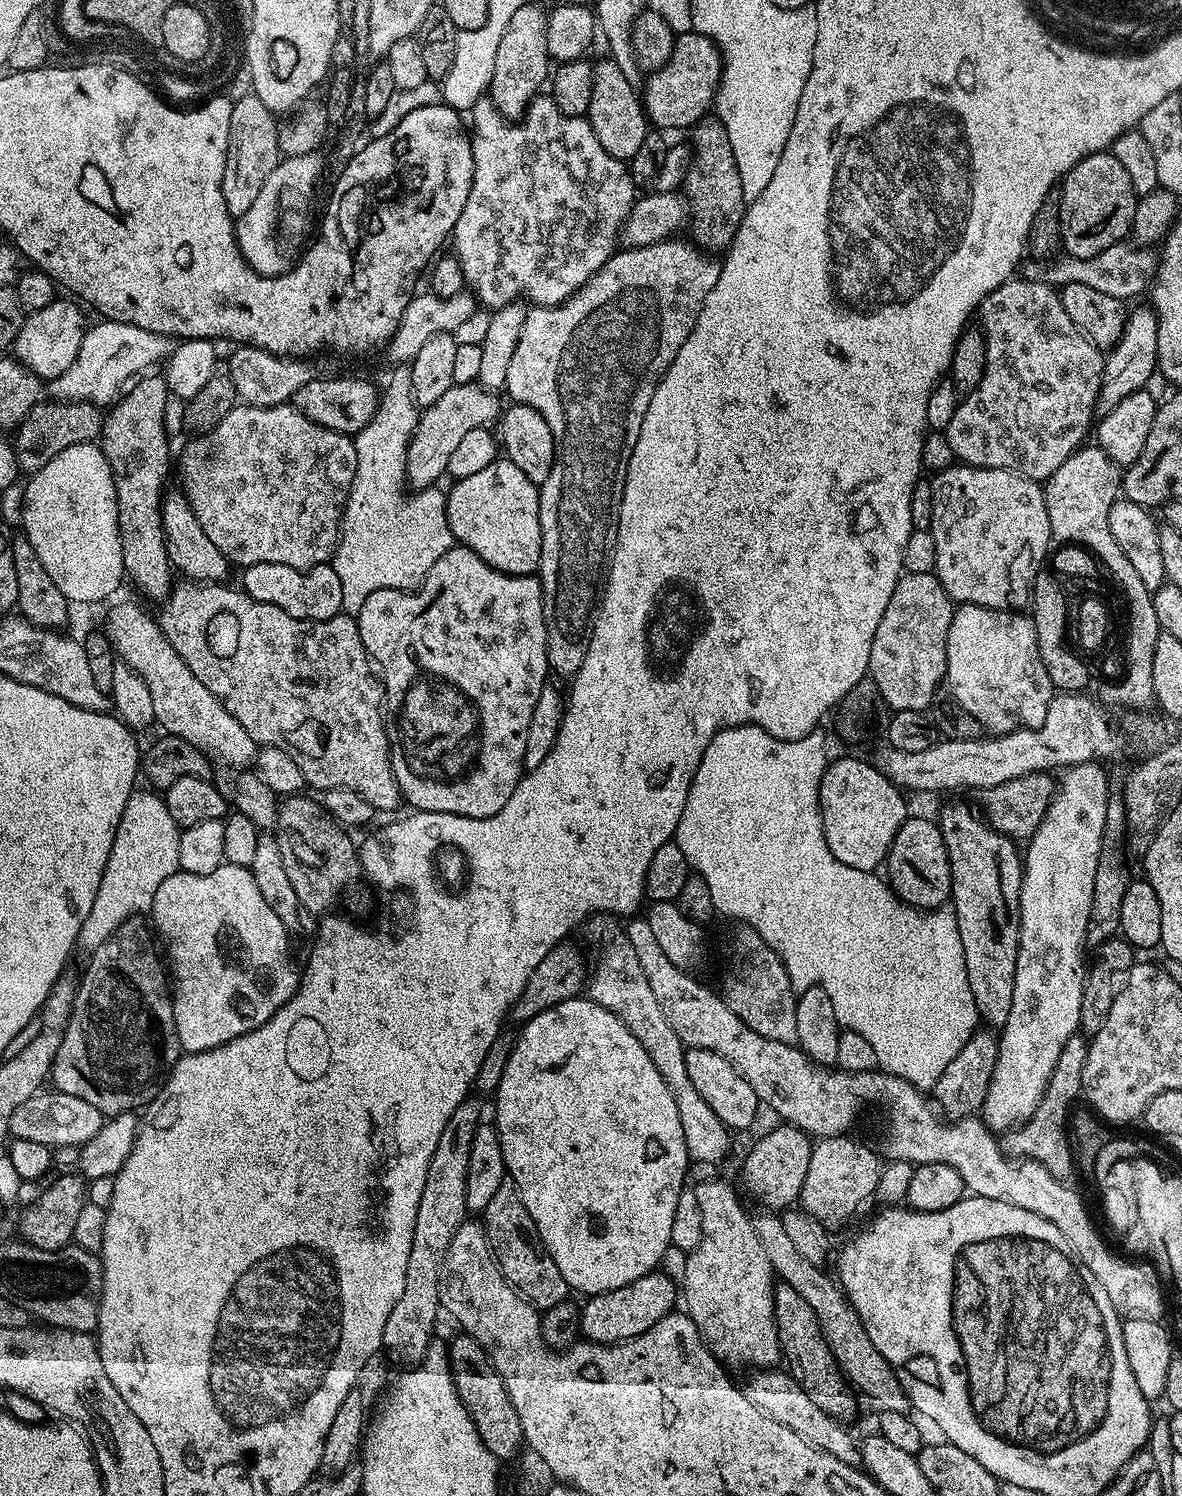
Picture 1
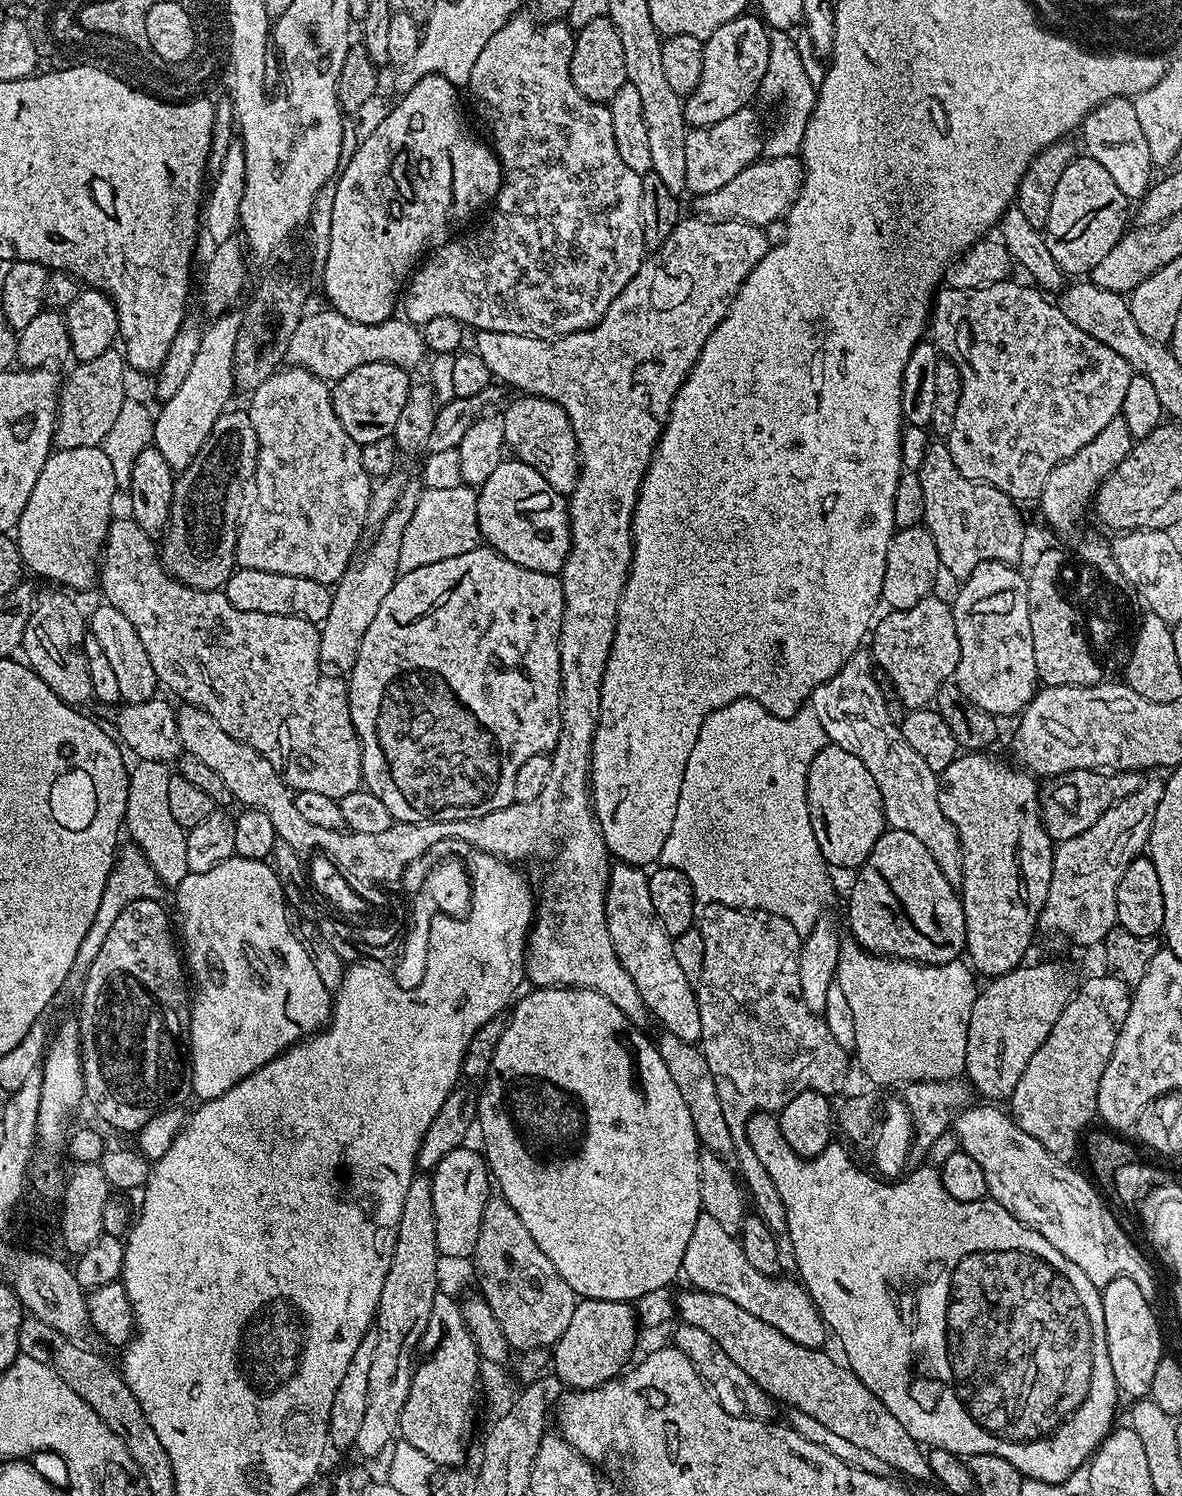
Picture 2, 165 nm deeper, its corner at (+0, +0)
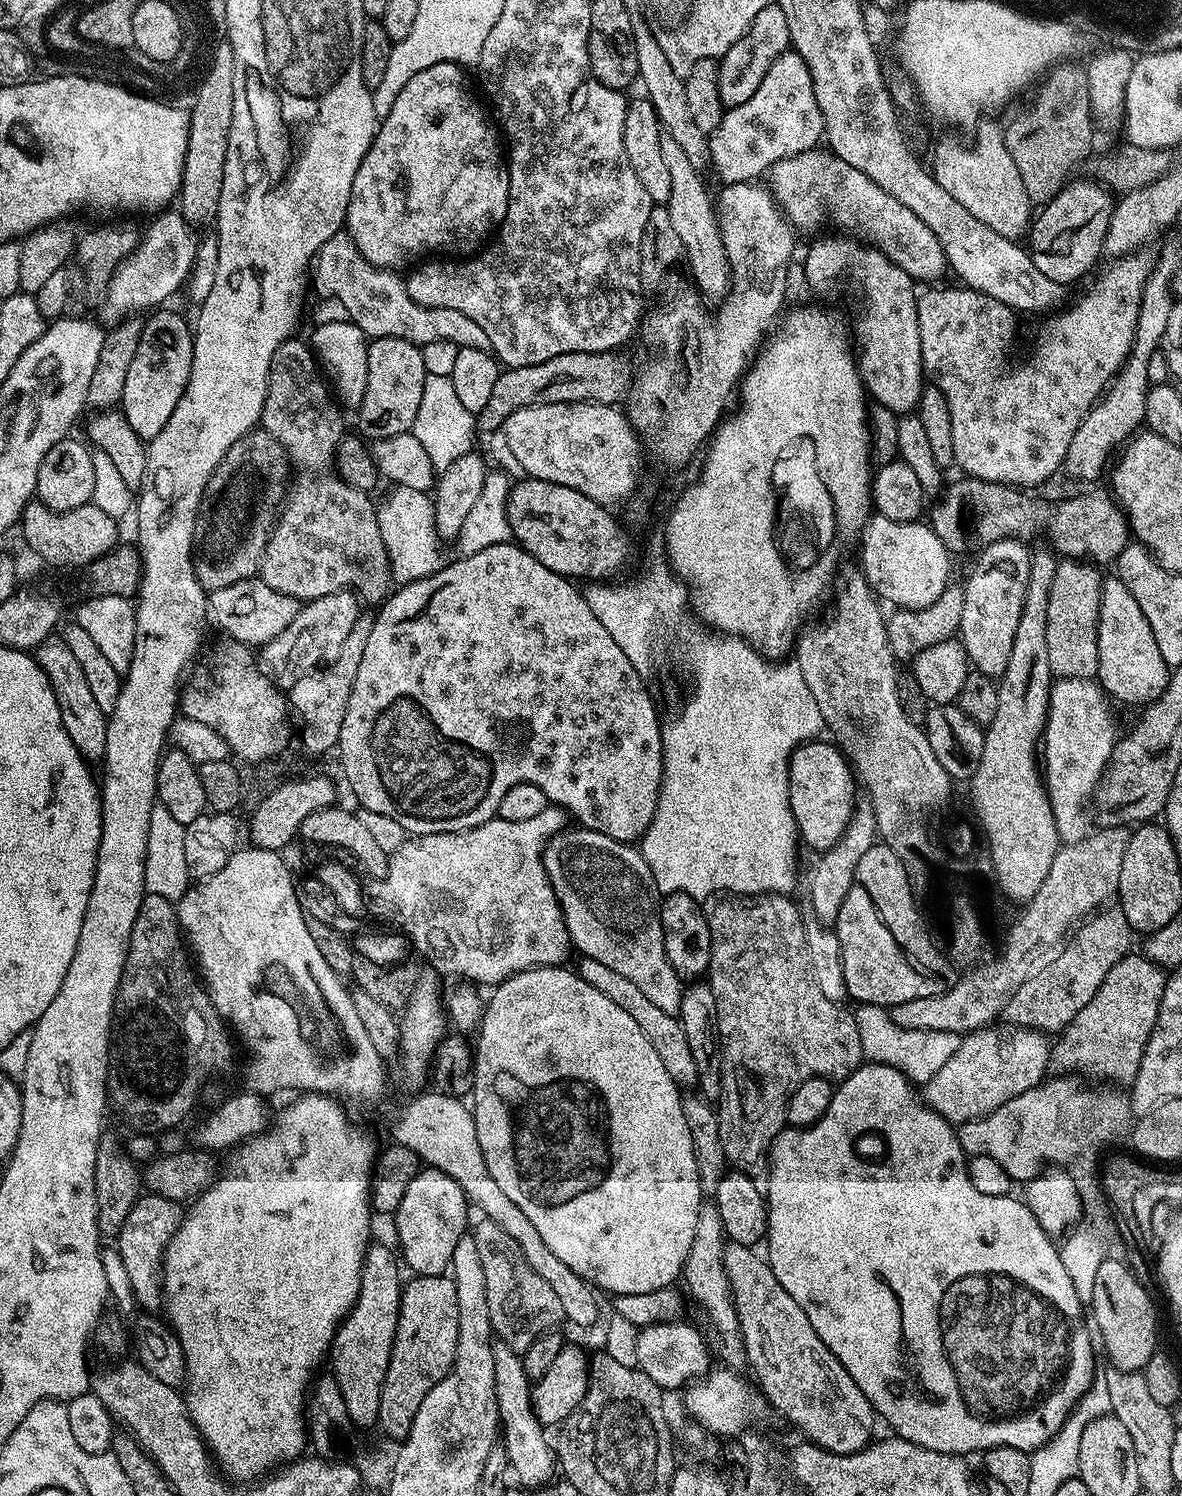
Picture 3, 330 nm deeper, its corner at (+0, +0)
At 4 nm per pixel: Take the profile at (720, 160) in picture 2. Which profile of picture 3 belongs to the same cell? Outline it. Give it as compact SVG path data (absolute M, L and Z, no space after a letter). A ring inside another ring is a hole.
M789 50L772 63L770 70L766 70L766 78L762 78L758 90L754 90L754 98L746 98L746 102L725 111L720 125L708 136L708 162L720 182L746 184L763 177L782 158L817 147L823 135L824 119L814 98L810 70L798 53Z

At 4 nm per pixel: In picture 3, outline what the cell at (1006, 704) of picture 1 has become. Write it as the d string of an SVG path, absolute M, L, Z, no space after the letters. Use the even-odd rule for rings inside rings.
M1010 539L994 542L979 553L980 561L968 584L963 585L964 601L960 615L958 639L968 655L969 665L975 671L998 678L1010 662L1010 646L1018 630L1018 617L1030 572L1030 548L1023 540Z

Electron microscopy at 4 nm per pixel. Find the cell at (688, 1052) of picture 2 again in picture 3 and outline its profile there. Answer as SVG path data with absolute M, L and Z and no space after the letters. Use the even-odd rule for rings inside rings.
M580 956L577 961L574 968L580 980L586 982L586 986L594 986L594 990L598 990L598 994L606 994L606 998L610 998L610 1002L622 1006L622 1010L626 1010L626 1014L630 1014L630 1018L634 1018L638 1030L642 1030L642 1034L646 1034L646 1042L650 1042L650 1046L654 1046L658 1059L662 1061L662 1066L666 1066L666 1074L670 1074L672 1081L678 1086L695 1085L697 1083L696 1063L694 1056L690 1054L690 1044L686 1042L686 1030L682 1030L679 1019L673 1013L654 1006L654 1002L649 1002L646 994L642 994L642 990L638 990L635 982L630 982L630 978L610 970L610 966L606 966L602 962L594 962L594 958L589 956Z

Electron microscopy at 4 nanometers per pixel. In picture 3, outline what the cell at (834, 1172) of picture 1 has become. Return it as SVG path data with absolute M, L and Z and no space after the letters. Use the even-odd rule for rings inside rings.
M1027 1026L996 1027L979 1028L963 1035L949 1061L923 1087L922 1098L925 1105L934 1109L948 1123L959 1126L963 1122L982 1118L998 1110L998 1106L1018 1098L1018 1094L1037 1087L1045 1077L1044 1070L1050 1066L1049 1037L1043 1031Z

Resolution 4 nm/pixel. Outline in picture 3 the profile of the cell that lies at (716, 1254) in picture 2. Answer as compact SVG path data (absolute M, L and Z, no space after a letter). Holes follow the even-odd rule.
M729 1243L724 1250L724 1269L755 1383L772 1405L773 1413L785 1416L805 1441L843 1456L860 1452L868 1447L873 1439L872 1427L878 1424L872 1403L858 1390L854 1378L846 1374L846 1366L818 1338L806 1310L782 1290L782 1282L774 1278L767 1259L752 1252L749 1245Z

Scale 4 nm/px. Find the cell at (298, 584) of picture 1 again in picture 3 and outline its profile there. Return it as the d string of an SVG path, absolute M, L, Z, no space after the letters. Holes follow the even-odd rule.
M259 578L211 589L207 598L211 623L216 623L228 635L225 637L249 646L263 646L278 638L278 634L282 634L282 630L294 622L302 607L301 601L266 586L266 582Z

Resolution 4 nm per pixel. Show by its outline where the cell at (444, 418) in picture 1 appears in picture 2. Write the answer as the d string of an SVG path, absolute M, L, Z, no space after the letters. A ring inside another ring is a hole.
M409 479L402 490L402 498L398 498L396 508L390 510L380 527L375 529L373 536L376 537L373 538L372 545L363 549L364 557L362 552L359 558L353 559L345 570L344 577L336 581L330 614L326 614L324 623L319 625L320 662L325 669L335 670L340 674L352 671L358 658L358 646L362 646L366 629L370 627L370 622L374 622L374 617L378 615L378 606L382 606L386 594L390 594L390 586L394 586L396 577L401 575L398 558L402 554L402 534L410 524L410 518L414 518L414 509L418 506L421 491L421 481Z

